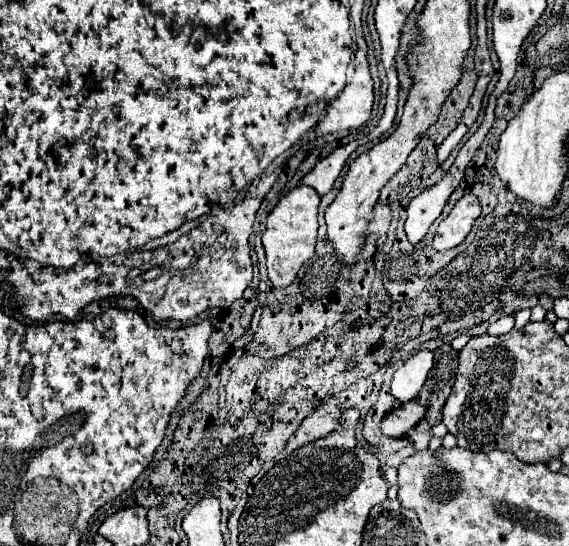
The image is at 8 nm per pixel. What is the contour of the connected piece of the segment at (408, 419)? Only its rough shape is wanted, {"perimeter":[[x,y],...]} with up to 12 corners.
{"perimeter":[[415,399],[383,419],[381,433],[403,437],[423,419]]}

